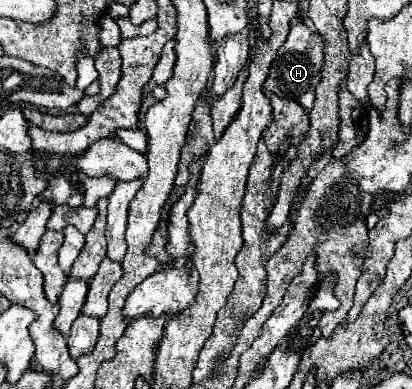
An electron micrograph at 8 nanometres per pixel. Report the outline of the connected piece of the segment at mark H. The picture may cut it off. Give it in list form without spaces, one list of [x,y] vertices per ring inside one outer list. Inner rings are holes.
[[[303,21],[293,23],[287,41],[279,47],[277,57],[269,69],[267,85],[263,87],[267,95],[279,93],[281,97],[291,97],[299,101],[305,109],[311,109],[313,99],[315,99],[315,87],[321,81],[321,67],[323,67],[323,49],[325,49],[325,39],[317,29],[307,27]]]

